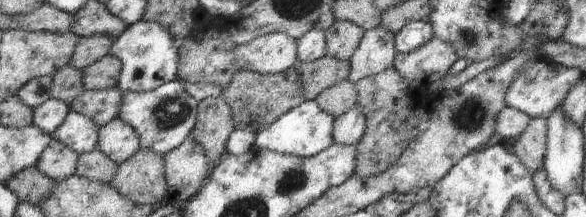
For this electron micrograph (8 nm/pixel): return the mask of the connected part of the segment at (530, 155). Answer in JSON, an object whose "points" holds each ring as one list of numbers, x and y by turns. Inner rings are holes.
{"points":[[532,118,525,131,515,141,513,149,514,154,531,173,543,168,546,152,546,119]]}

